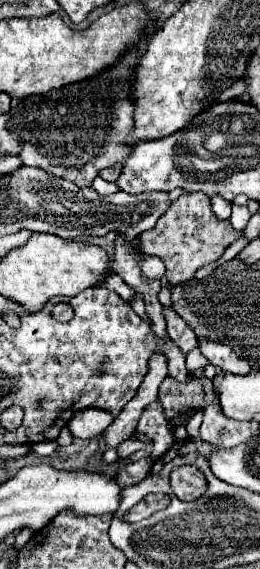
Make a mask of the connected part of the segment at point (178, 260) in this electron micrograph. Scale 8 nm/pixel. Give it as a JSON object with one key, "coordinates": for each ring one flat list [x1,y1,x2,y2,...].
{"coordinates":[[183,193,169,205,167,213,159,217,153,229,139,235,139,249,143,249,145,255,159,257,165,263,167,281,171,285,179,285,189,281,203,265,215,263,239,237,241,231,233,229,229,221,219,221,213,215,209,197,205,193]]}

